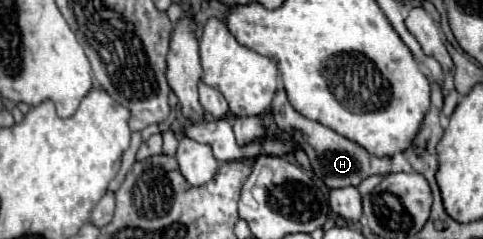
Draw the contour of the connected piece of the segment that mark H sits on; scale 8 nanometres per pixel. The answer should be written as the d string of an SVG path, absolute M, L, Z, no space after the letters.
M279 91L273 99L273 117L275 117L275 123L279 129L287 131L287 133L293 133L293 137L301 143L303 151L307 153L311 165L313 165L313 173L315 177L319 177L327 187L335 189L335 187L349 187L349 185L359 185L361 179L369 177L369 175L385 175L391 171L391 157L375 157L375 155L369 155L361 145L349 141L347 137L335 133L333 129L317 123L317 121L311 121L307 117L303 117L301 113L297 113L287 97L285 97L285 91Z

